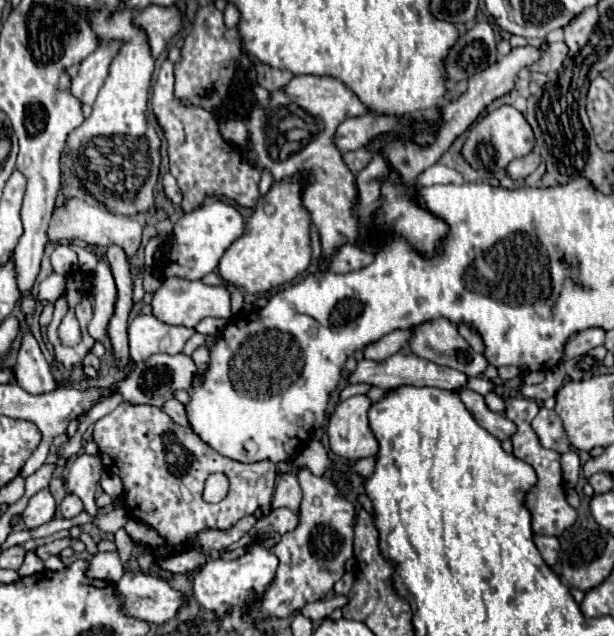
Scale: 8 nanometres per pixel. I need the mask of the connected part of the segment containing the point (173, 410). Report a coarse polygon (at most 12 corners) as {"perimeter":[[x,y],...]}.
{"perimeter":[[177,400],[161,406],[173,422],[189,426],[185,406]]}

